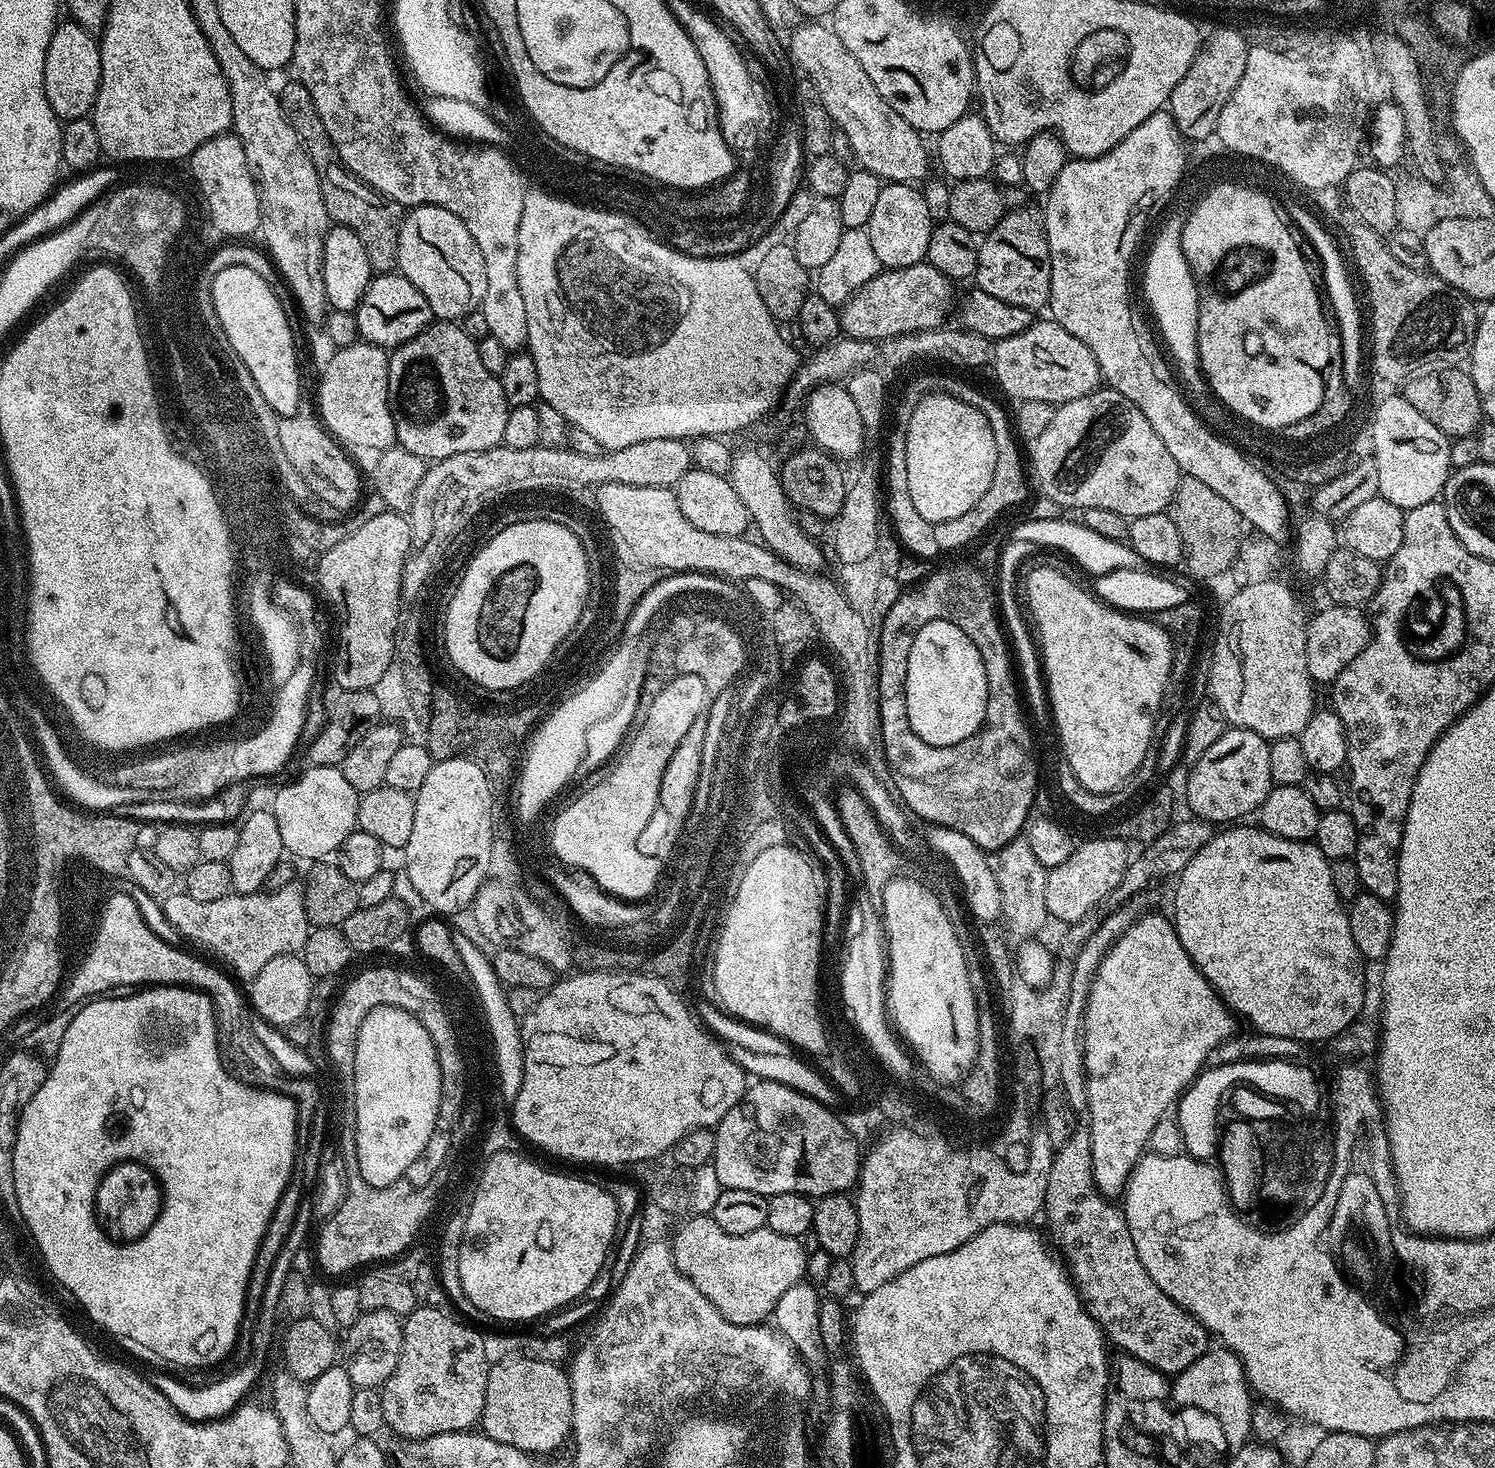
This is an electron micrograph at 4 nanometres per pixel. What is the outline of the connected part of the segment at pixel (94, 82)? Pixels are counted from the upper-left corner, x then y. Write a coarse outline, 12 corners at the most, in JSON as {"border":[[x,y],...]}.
{"border":[[68,18],[46,50],[46,98],[85,119],[102,78],[97,37]]}

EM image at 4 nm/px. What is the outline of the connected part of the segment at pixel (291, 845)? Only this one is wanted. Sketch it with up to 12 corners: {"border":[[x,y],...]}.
{"border":[[336,766],[276,788],[285,853],[320,862],[357,831]]}

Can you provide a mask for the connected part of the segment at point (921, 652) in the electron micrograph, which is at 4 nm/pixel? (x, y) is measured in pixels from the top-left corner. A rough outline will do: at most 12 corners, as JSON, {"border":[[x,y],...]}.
{"border":[[953,622],[918,630],[905,698],[932,746],[982,727],[978,647]]}

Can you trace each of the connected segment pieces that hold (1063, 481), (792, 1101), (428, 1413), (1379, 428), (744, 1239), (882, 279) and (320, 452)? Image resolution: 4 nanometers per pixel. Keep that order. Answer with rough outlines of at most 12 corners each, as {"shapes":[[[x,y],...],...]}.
{"shapes":[[[1101,386],[1056,408],[1030,472],[1054,503],[1129,518],[1182,475],[1146,414]],[[756,1080],[714,1128],[723,1189],[847,1193],[833,1109]],[[403,1317],[379,1389],[406,1439],[475,1429],[490,1367],[471,1323]],[[1402,394],[1371,413],[1380,495],[1437,499],[1450,440]],[[689,1215],[678,1270],[726,1318],[759,1325],[809,1253],[766,1226]],[[882,270],[839,309],[850,340],[941,327],[948,277]],[[308,406],[278,424],[290,466],[340,512],[360,472]]]}

